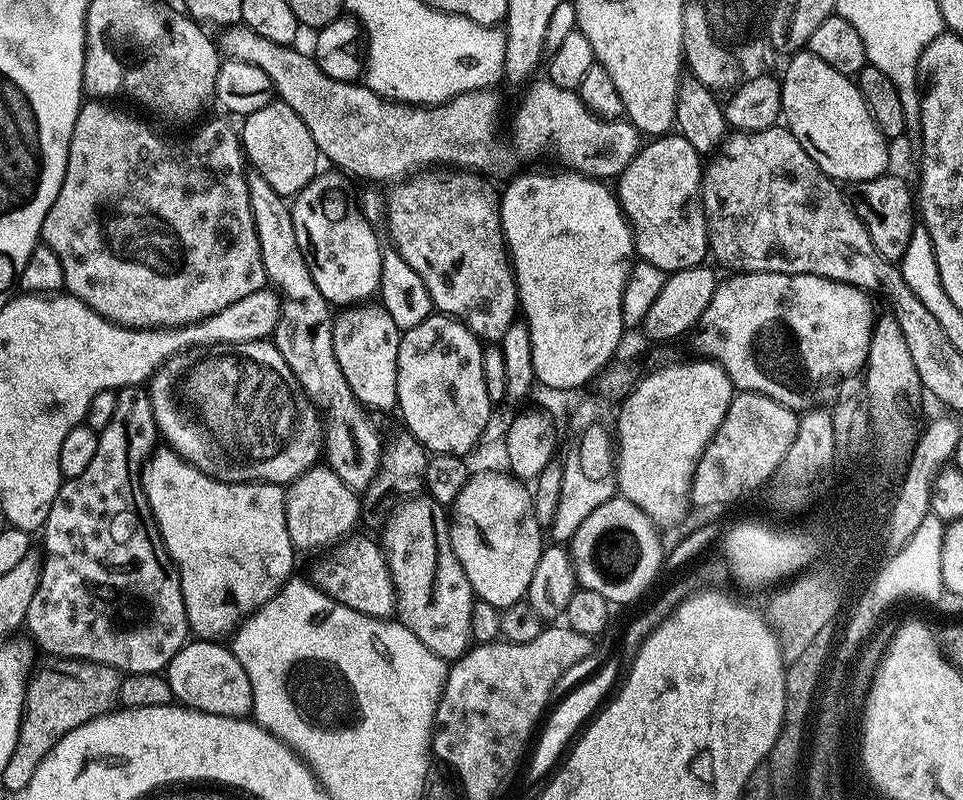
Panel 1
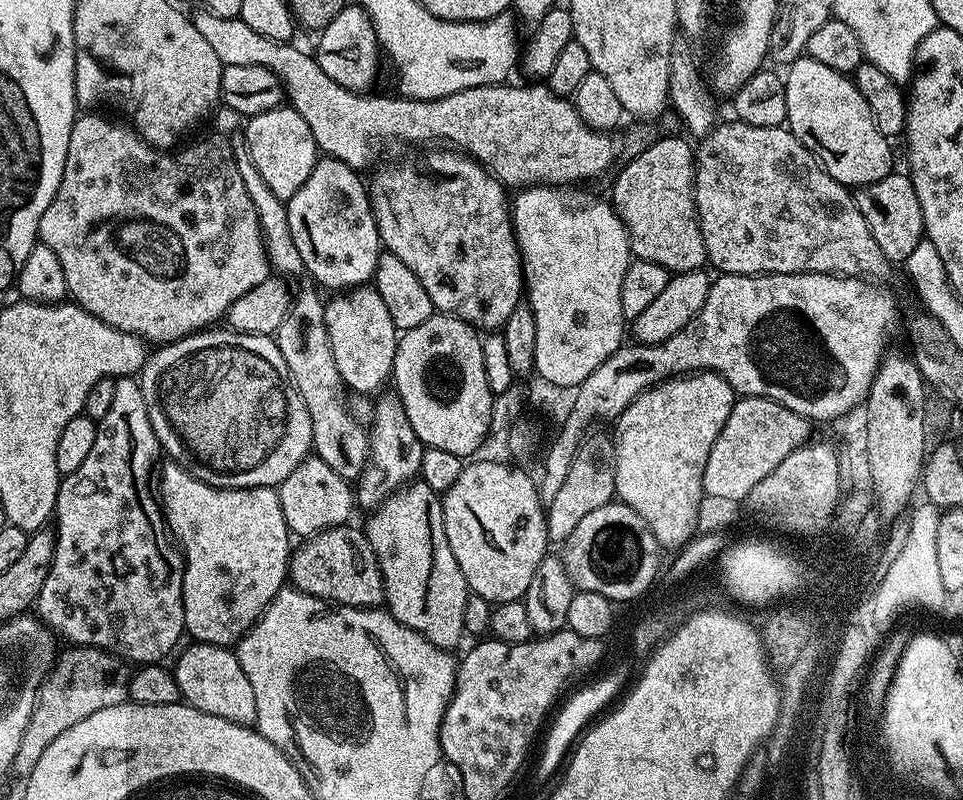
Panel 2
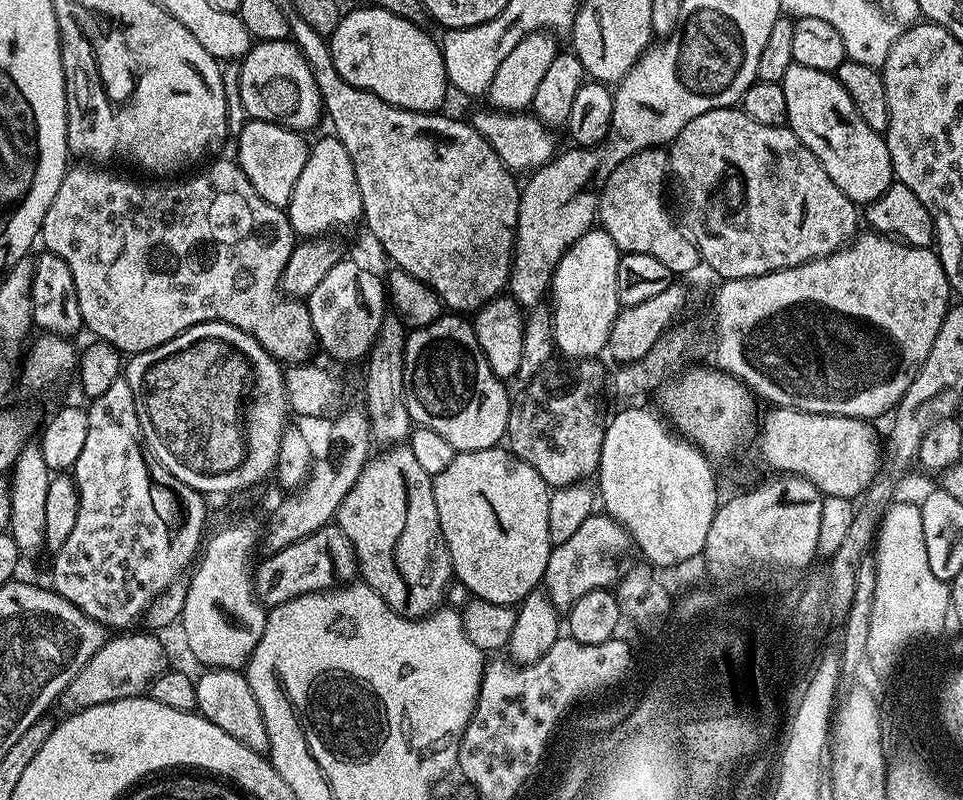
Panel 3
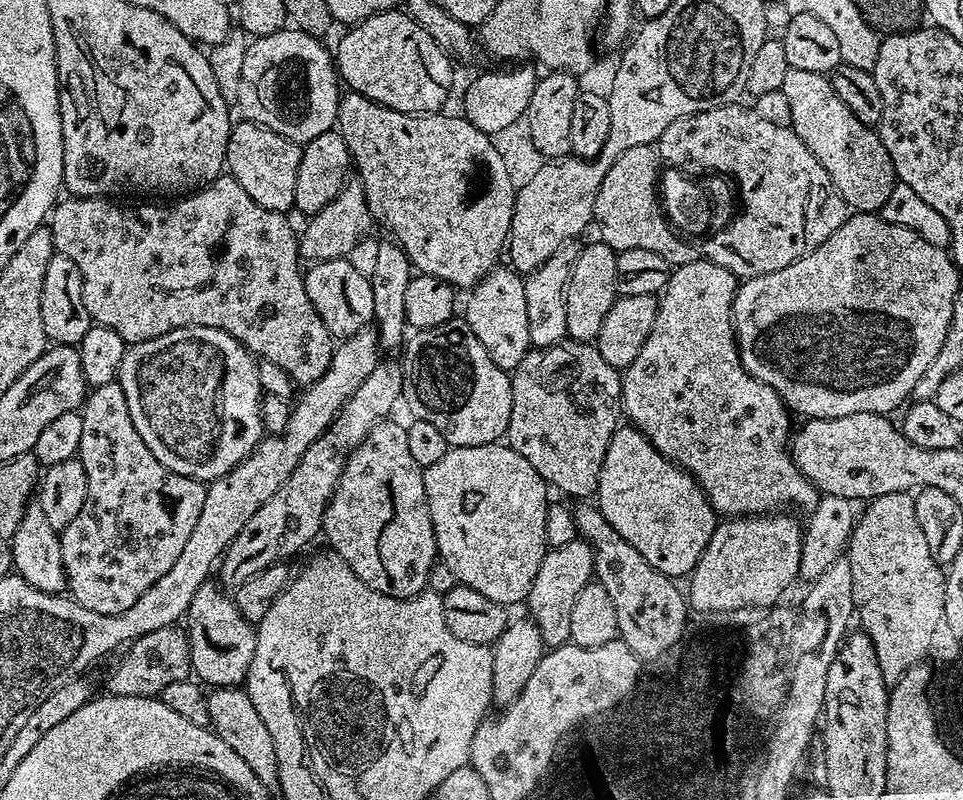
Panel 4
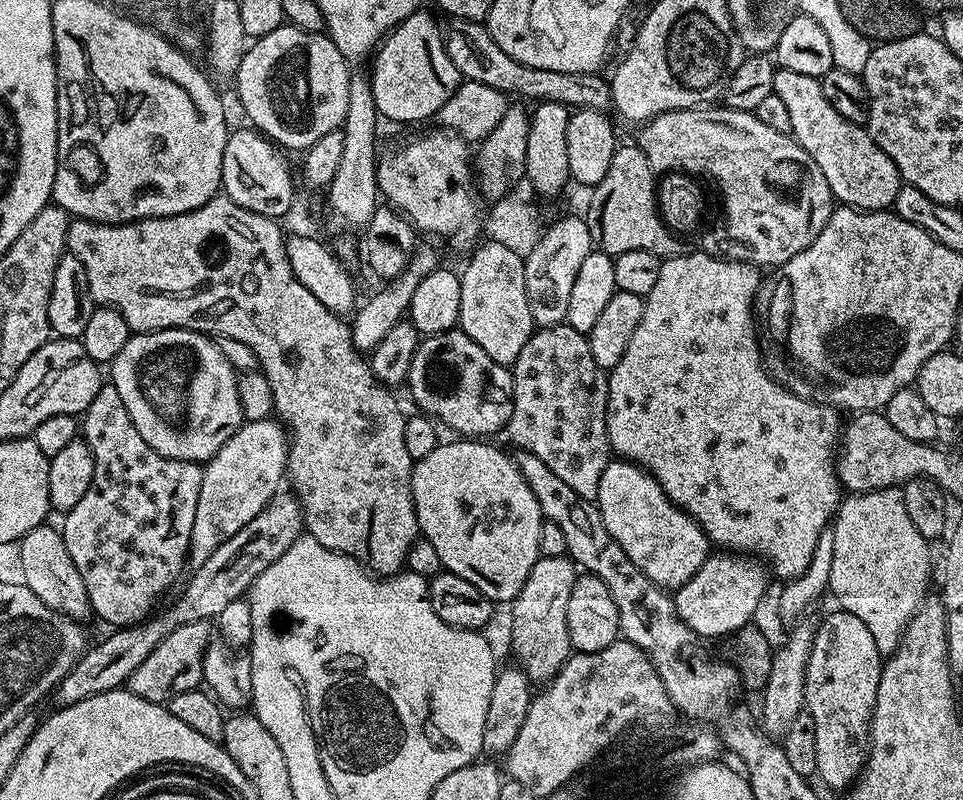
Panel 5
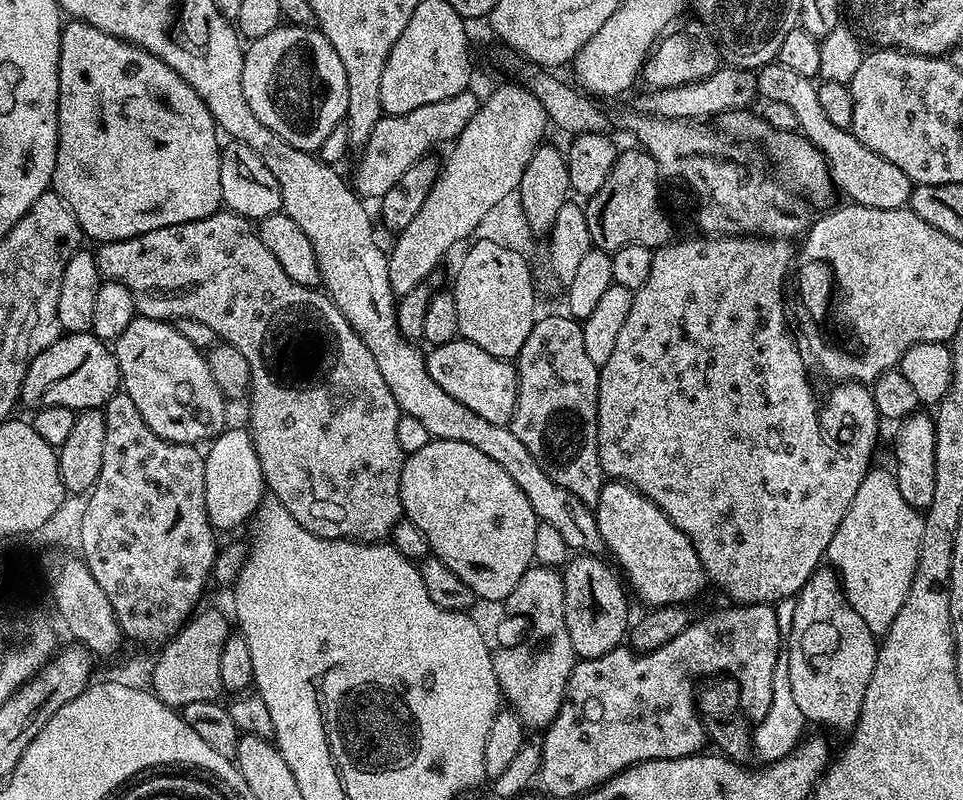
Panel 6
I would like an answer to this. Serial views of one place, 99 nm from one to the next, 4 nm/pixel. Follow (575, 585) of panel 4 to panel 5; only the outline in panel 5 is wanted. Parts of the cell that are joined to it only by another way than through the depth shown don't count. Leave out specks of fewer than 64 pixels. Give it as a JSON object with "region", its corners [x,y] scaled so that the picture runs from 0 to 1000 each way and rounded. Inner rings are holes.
{"region":[[[589,694],[562,695],[555,703],[555,713],[550,713],[550,723],[546,723],[542,738],[531,751],[532,815],[536,819],[535,829],[544,836],[549,851],[574,850],[591,820],[595,819],[588,758],[599,719],[599,706]]]}

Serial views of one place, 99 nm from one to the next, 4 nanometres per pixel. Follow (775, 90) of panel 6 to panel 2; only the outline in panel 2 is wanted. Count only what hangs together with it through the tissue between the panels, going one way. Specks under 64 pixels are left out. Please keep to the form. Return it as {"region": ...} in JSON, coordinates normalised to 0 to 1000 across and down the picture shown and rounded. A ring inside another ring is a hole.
{"region":[[[838,68],[817,81],[816,159],[846,193],[847,199],[870,229],[896,233],[920,223],[927,214],[923,171],[912,163],[899,133],[899,123],[891,118],[888,104],[877,91],[862,88],[854,78],[845,78]]]}

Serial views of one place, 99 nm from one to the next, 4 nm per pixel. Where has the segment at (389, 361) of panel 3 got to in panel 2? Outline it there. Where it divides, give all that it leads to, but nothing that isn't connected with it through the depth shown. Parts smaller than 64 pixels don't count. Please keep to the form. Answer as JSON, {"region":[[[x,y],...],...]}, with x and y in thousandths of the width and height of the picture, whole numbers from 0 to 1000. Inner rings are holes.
{"region":[[[403,488],[400,495],[394,495],[389,496],[384,529],[380,535],[384,580],[385,584],[391,585],[391,590],[379,589],[368,610],[368,620],[373,634],[383,634],[382,636],[393,633],[400,621],[427,601],[435,591],[438,568],[442,559],[434,548],[434,543],[430,543],[430,533],[426,533],[426,523],[422,523],[422,513],[410,489]]]}

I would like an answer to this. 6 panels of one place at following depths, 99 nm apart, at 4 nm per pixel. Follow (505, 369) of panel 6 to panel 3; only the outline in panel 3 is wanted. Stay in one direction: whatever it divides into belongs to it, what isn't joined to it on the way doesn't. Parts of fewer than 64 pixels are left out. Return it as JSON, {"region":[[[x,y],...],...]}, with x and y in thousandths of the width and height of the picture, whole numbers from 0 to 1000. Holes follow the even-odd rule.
{"region":[[[459,393],[447,408],[429,410],[424,415],[420,434],[420,506],[429,531],[459,543],[475,565],[491,565],[516,559],[528,538],[530,495],[524,476],[519,475],[505,453],[505,443],[496,433],[489,404],[478,393]]]}

